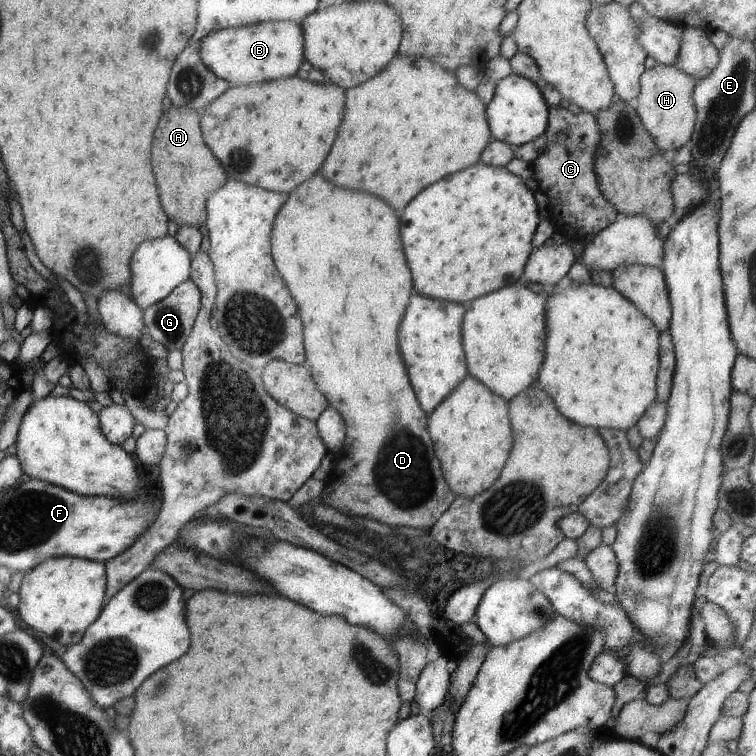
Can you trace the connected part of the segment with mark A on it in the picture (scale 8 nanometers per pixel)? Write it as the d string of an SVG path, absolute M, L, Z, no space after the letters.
M169 108L157 122L151 144L151 166L159 190L159 202L165 214L177 225L197 227L206 219L206 200L225 184L221 164L203 142L199 130L199 114L179 108Z

